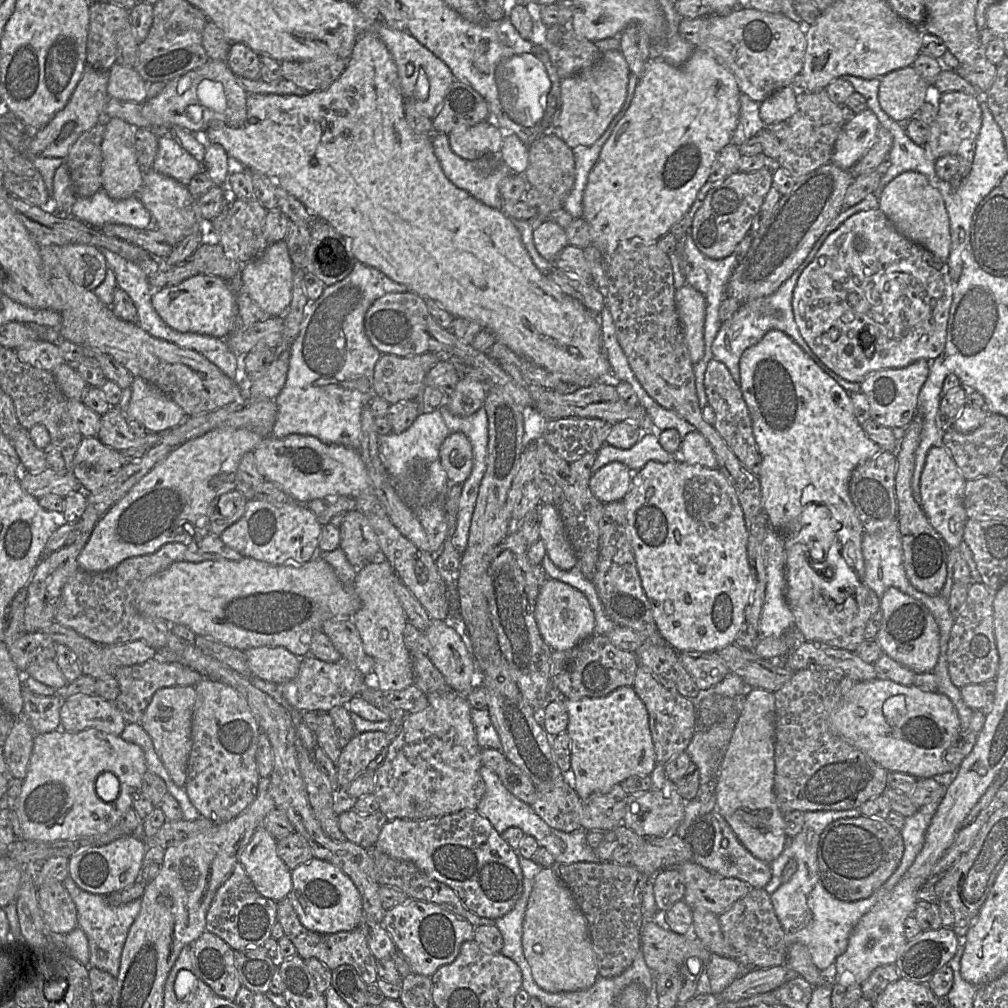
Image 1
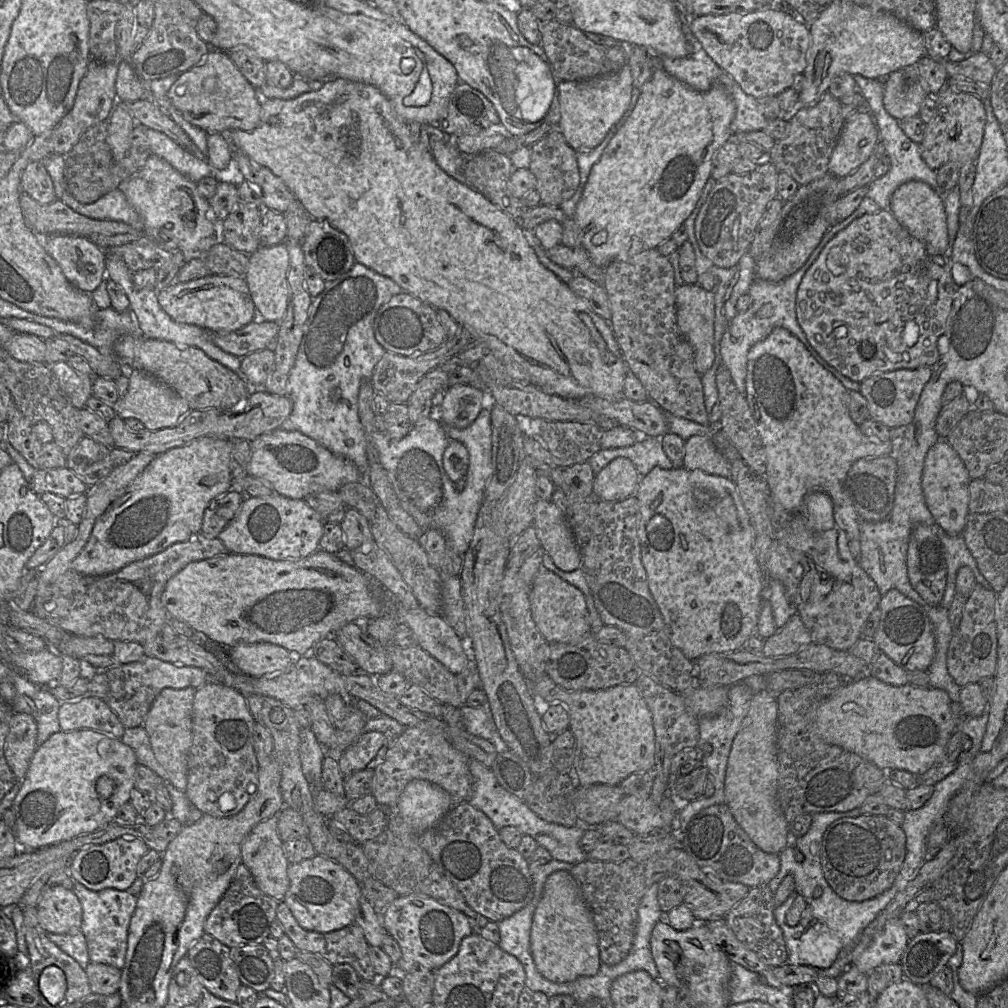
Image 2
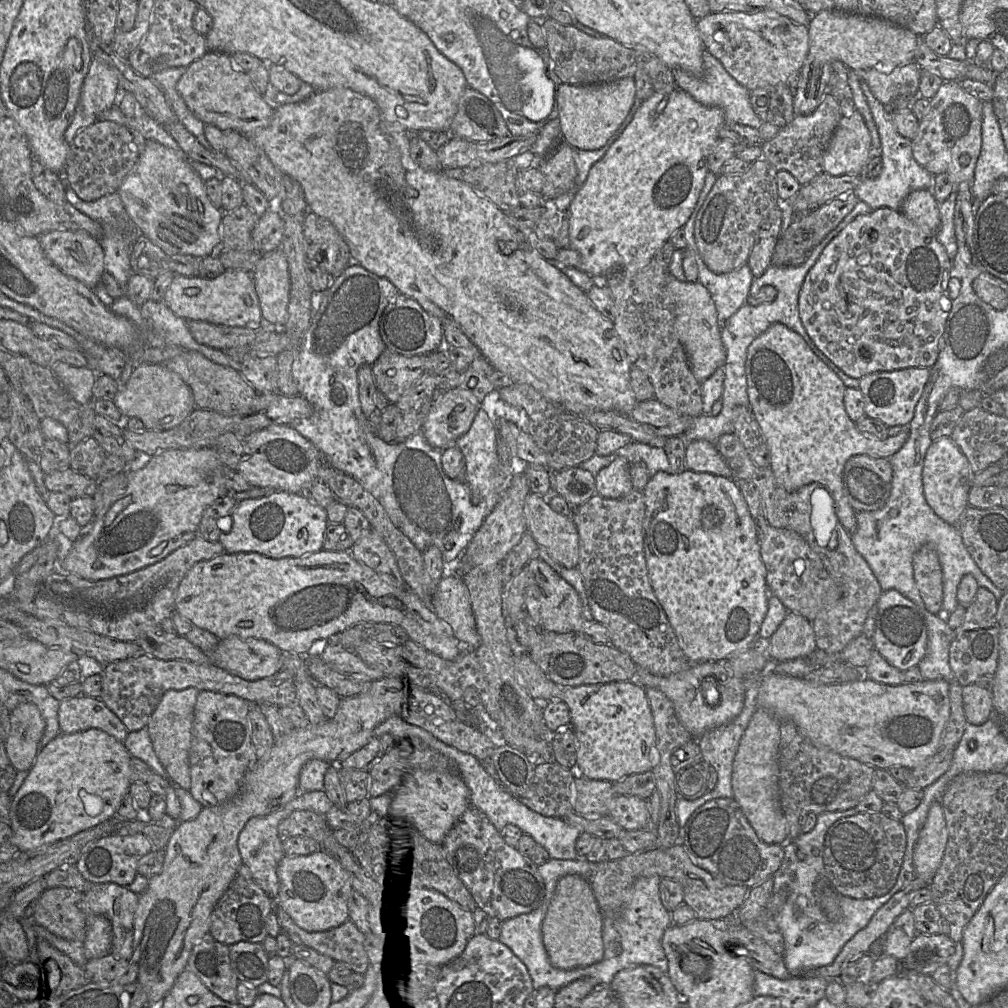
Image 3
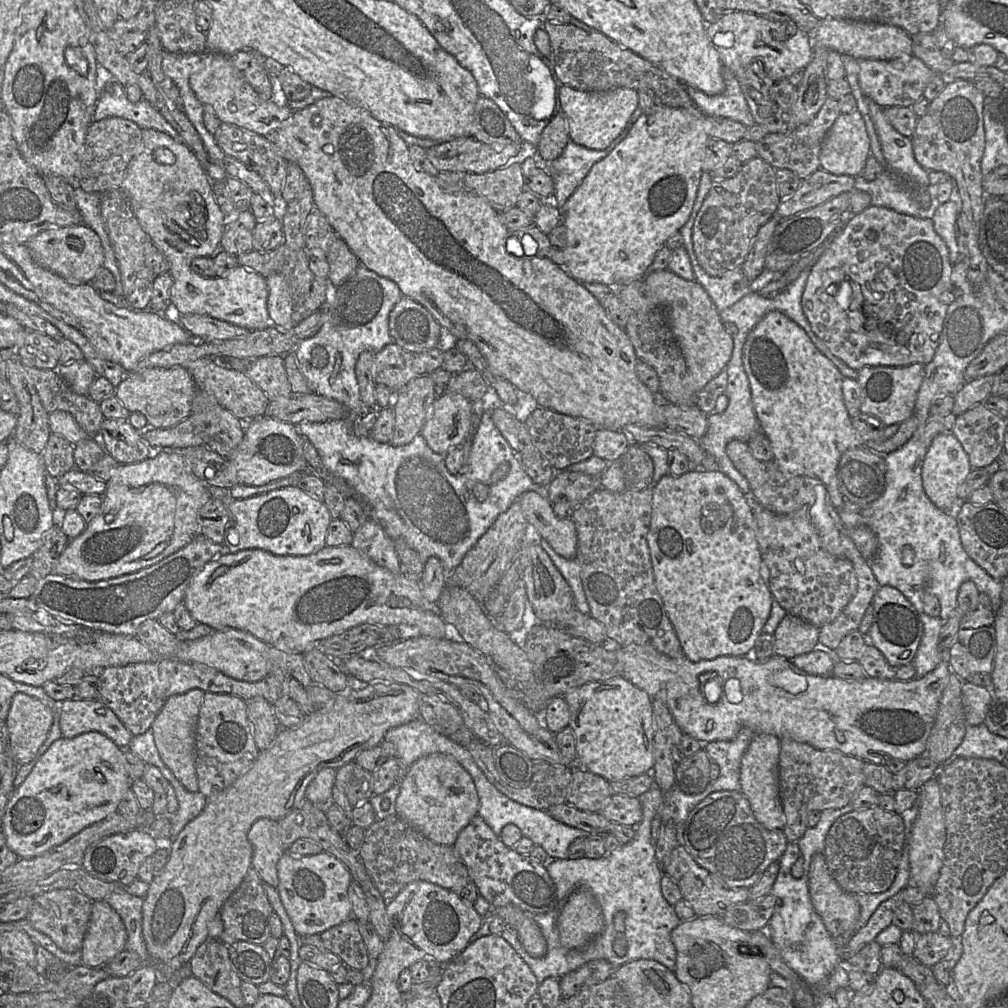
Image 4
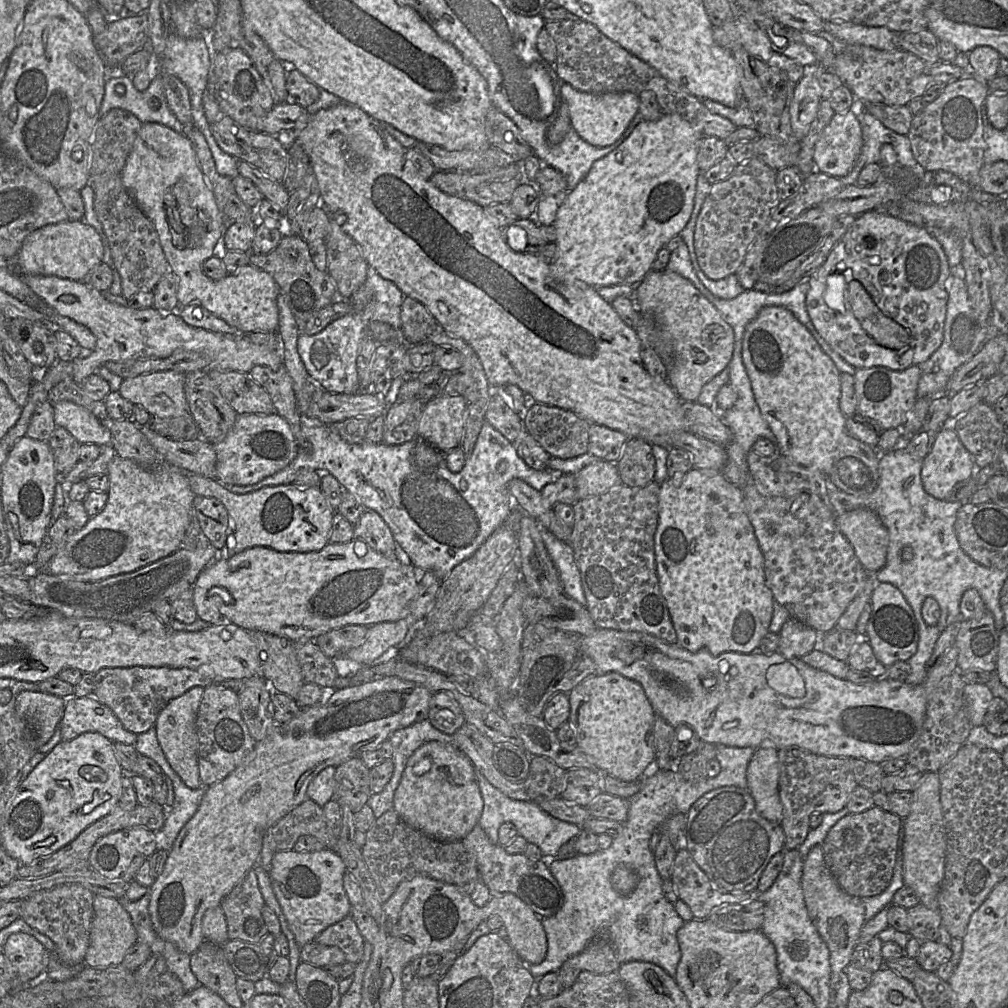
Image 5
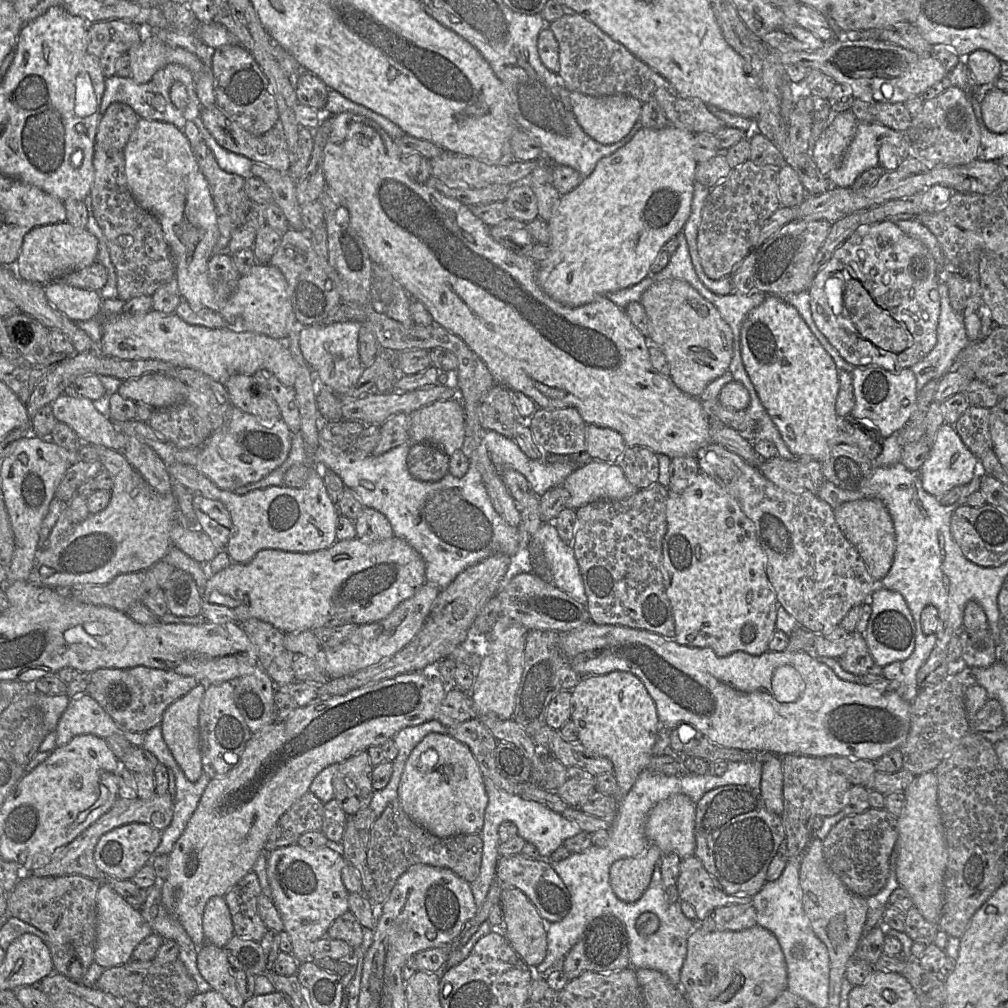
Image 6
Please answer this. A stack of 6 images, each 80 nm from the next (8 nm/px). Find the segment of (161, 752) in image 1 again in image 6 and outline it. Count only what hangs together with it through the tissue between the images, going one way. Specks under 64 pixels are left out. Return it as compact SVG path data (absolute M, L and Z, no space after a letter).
M199 683L186 695L173 702L165 710L160 723L165 743L185 776L191 782L196 782L203 772L199 735L199 709L205 688L205 683Z

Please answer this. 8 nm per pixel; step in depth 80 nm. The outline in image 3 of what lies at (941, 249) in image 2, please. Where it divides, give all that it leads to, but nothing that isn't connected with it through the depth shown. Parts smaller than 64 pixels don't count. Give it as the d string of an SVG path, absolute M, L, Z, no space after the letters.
M930 189L911 192L904 199L900 210L926 233L936 234L940 228L939 202Z

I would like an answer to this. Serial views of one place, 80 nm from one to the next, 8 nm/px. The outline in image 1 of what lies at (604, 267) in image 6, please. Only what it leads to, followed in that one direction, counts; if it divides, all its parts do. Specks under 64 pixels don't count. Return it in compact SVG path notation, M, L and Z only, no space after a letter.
M695 48L690 58L680 66L666 62L660 56L653 56L647 61L643 73L638 79L633 99L626 113L603 145L598 160L588 175L583 194L582 218L589 225L591 245L596 247L602 256L614 254L621 245L628 242L634 242L636 245L657 244L662 237L670 232L672 226L684 218L693 205L699 190L708 181L717 154L726 145L732 143L732 136L739 121L740 94L734 75L719 64L710 53L701 49Z

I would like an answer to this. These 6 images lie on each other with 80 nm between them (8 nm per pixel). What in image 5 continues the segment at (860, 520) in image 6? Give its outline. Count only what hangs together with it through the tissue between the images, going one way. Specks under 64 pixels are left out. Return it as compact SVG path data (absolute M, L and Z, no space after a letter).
M857 508L837 515L836 524L840 532L852 545L863 568L875 578L875 574L881 570L886 563L887 547L889 543L888 531L878 515L870 509Z

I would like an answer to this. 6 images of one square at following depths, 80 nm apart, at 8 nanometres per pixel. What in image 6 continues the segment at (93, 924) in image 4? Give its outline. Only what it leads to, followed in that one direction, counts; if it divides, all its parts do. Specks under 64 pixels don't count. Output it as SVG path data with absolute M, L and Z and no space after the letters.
M102 883L96 896L97 940L94 950L94 962L109 968L119 966L132 959L136 946L148 935L154 933L140 911L131 906L106 883Z

